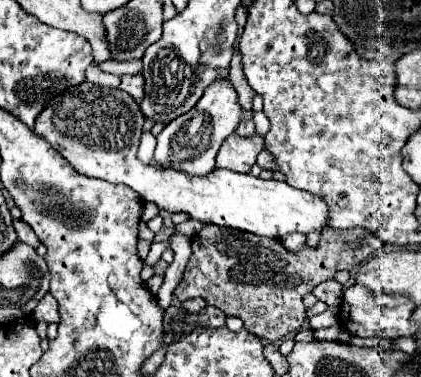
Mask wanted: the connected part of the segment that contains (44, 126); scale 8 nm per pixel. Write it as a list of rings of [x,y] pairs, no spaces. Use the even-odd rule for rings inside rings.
[[[85,82],[53,98],[37,118],[33,132],[43,136],[79,174],[125,184],[145,202],[155,202],[167,212],[187,212],[191,218],[203,222],[267,238],[281,238],[289,232],[307,236],[309,232],[321,232],[329,226],[329,208],[325,200],[285,182],[261,180],[253,174],[237,174],[231,170],[213,170],[209,176],[199,178],[139,162],[135,154],[143,122],[145,118],[129,94],[119,88],[113,90]]]

